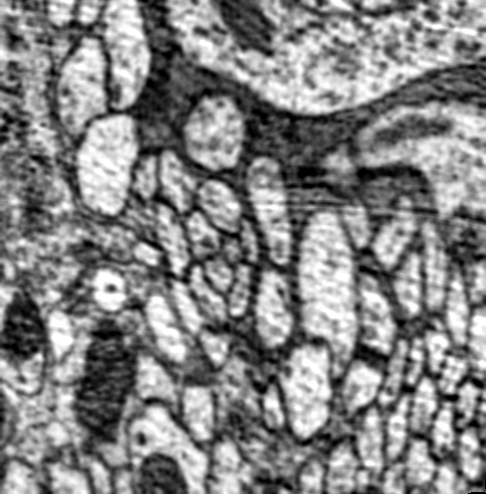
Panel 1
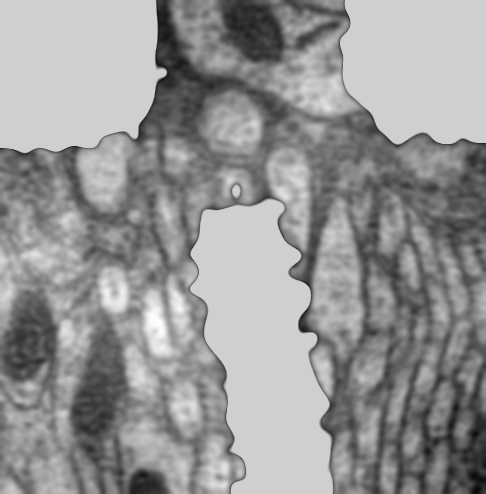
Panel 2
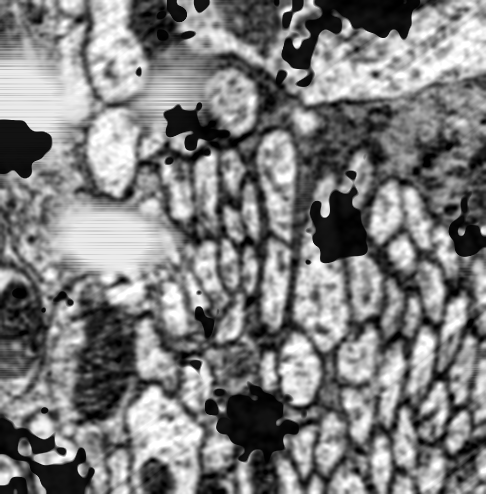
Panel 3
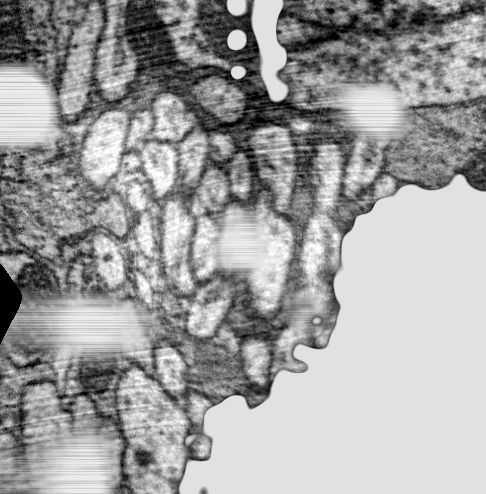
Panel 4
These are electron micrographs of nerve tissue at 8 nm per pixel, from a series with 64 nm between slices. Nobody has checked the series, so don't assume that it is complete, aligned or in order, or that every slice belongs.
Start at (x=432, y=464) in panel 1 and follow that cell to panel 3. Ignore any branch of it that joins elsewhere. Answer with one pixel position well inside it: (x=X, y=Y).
(x=406, y=440)

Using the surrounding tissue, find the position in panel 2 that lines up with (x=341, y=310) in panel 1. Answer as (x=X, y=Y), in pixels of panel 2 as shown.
(x=349, y=311)

